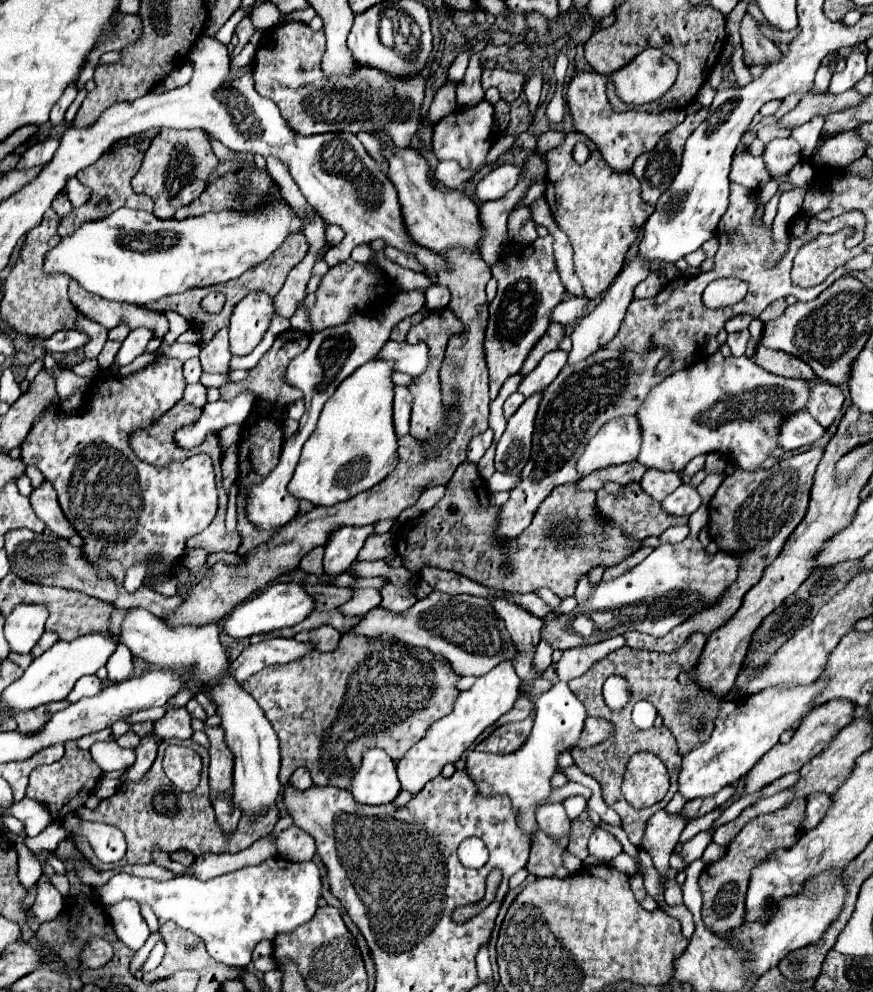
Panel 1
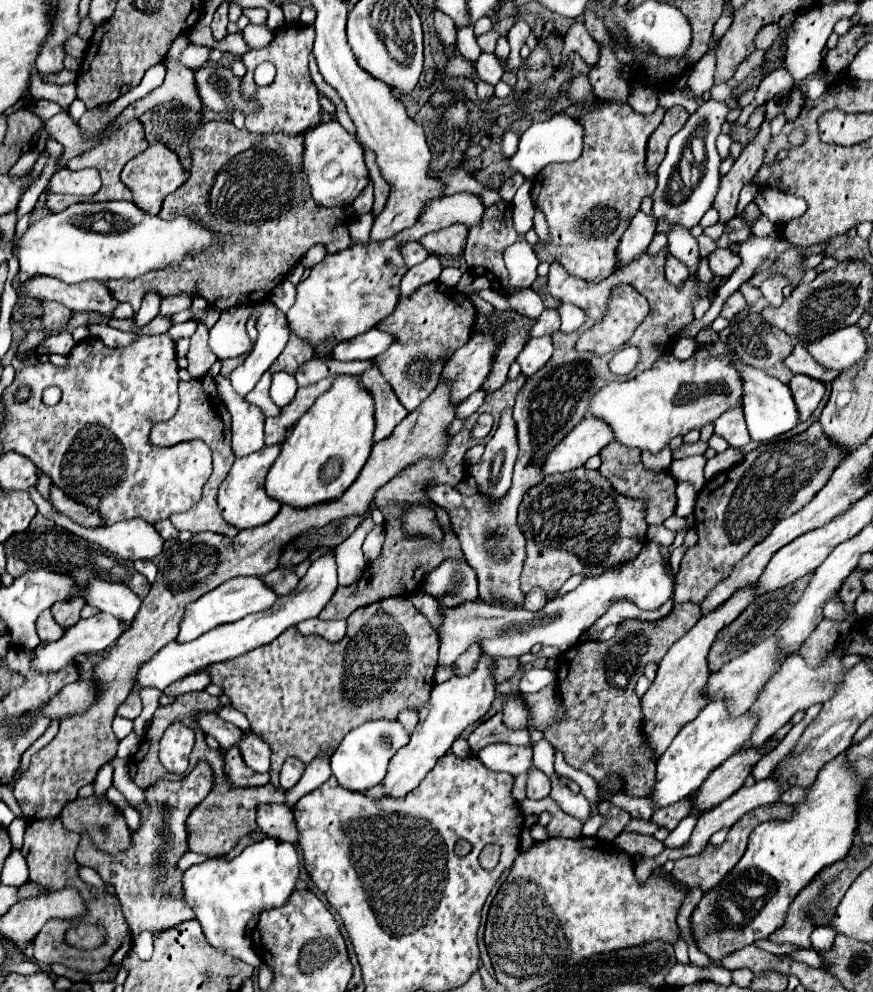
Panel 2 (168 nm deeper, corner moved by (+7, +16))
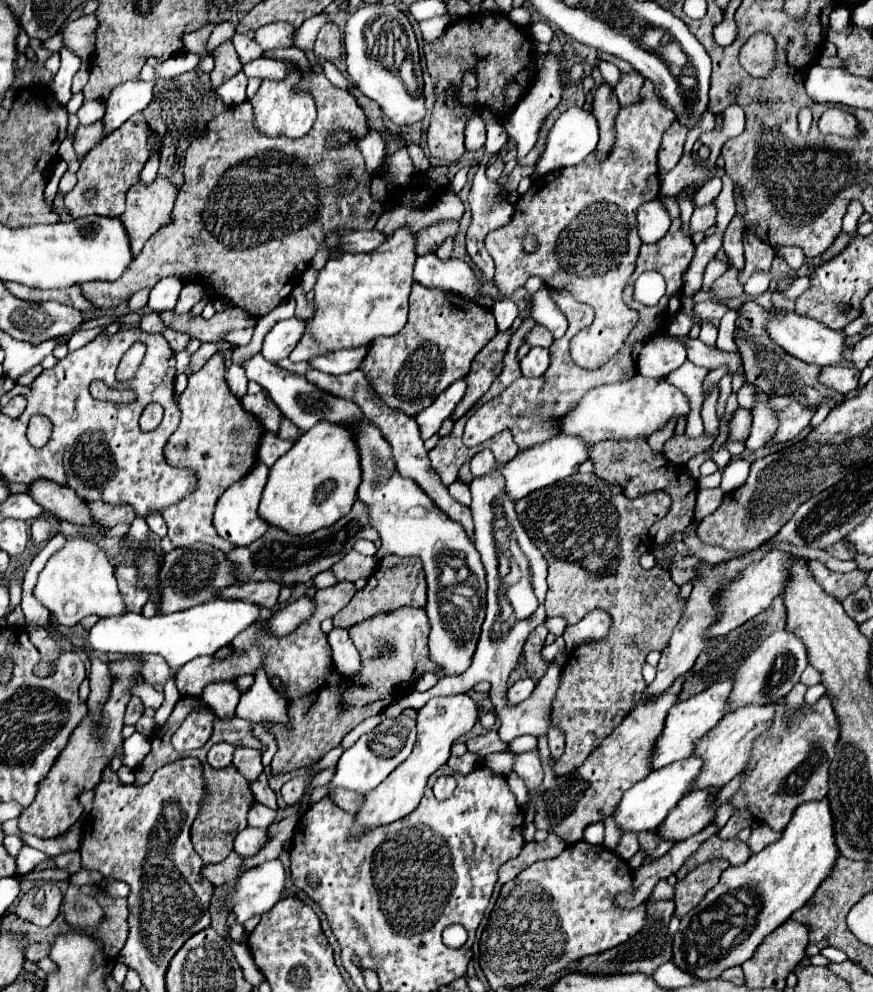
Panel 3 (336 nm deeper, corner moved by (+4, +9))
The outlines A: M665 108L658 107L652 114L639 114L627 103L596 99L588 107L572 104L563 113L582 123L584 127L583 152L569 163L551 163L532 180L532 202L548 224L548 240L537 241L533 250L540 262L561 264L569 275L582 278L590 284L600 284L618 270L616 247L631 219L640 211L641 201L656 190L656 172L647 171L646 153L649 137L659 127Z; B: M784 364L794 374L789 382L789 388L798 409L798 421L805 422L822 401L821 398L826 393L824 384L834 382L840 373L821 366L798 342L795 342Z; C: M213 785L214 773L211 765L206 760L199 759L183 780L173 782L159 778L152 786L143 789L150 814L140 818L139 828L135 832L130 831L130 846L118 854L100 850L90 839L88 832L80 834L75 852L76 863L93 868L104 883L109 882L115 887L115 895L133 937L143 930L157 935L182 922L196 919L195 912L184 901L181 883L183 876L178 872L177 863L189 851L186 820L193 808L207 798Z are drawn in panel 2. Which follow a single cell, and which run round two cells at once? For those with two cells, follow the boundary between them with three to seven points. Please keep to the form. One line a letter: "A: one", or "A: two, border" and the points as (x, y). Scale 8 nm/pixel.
A: one
B: two, border (794, 375), (797, 373), (806, 375), (818, 379), (823, 384)
C: one

